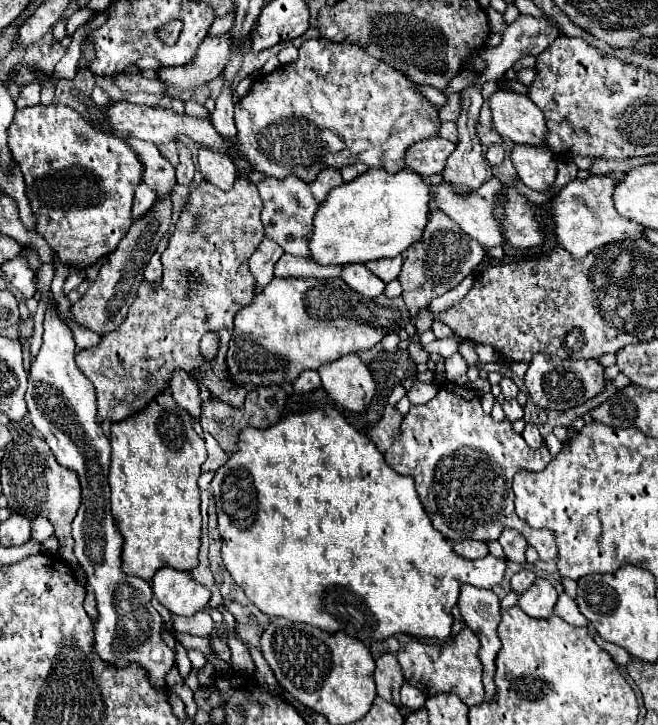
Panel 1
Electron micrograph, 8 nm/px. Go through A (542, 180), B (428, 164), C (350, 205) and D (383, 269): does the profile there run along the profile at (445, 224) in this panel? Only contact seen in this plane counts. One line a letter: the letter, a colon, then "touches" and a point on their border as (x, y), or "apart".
A: apart
B: apart
C: touches (422, 233)
D: touches (401, 266)

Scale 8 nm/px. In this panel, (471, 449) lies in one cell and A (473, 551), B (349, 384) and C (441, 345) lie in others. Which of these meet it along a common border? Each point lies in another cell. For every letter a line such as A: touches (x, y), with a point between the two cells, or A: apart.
A: touches (471, 539)
B: apart
C: apart

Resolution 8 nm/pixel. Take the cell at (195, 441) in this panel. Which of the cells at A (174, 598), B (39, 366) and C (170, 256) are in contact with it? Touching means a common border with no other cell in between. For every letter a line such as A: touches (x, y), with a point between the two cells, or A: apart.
A: touches (168, 566)
B: touches (114, 520)
C: touches (143, 408)

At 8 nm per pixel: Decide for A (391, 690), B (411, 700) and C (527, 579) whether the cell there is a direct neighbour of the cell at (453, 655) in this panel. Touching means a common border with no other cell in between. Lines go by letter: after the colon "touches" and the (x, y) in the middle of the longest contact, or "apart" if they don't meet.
A: touches (399, 668)
B: touches (417, 688)
C: apart

